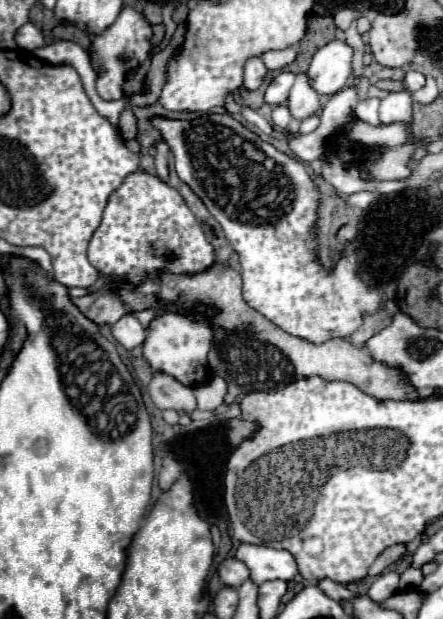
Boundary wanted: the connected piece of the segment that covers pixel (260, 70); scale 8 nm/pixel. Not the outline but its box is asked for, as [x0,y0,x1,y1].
[244,57,268,91]

